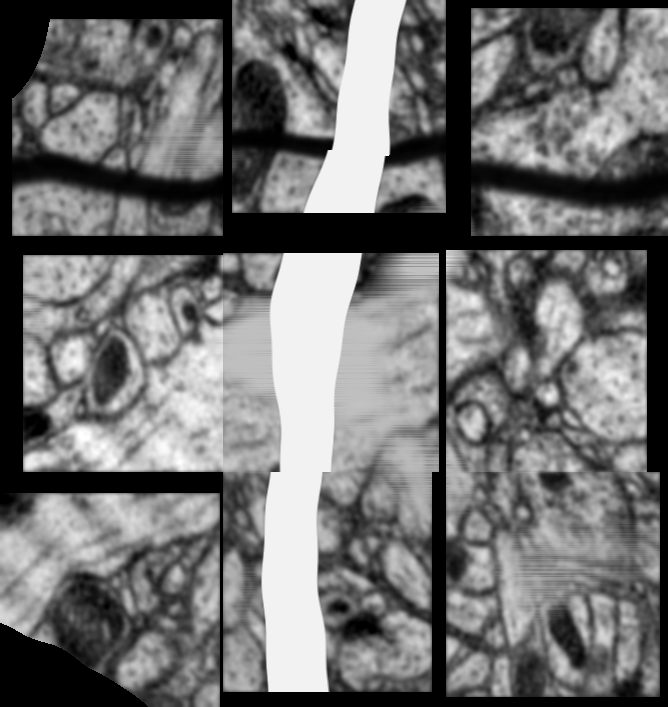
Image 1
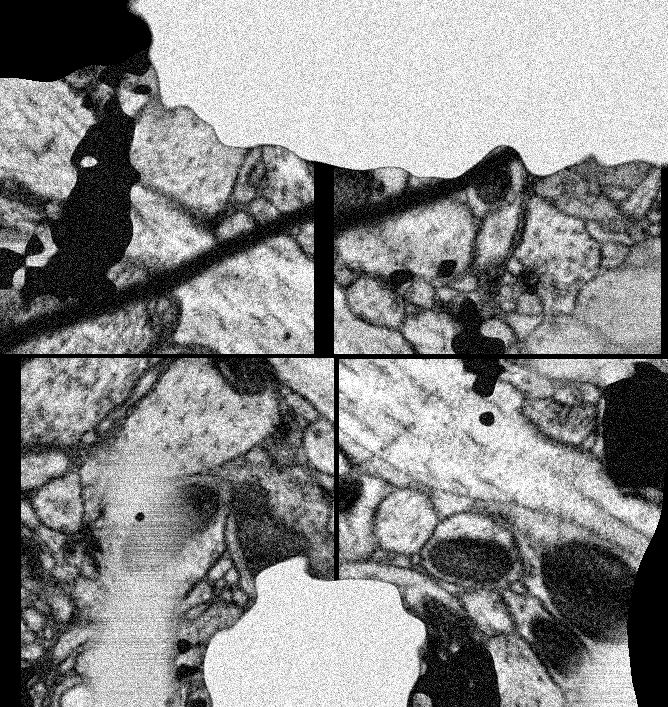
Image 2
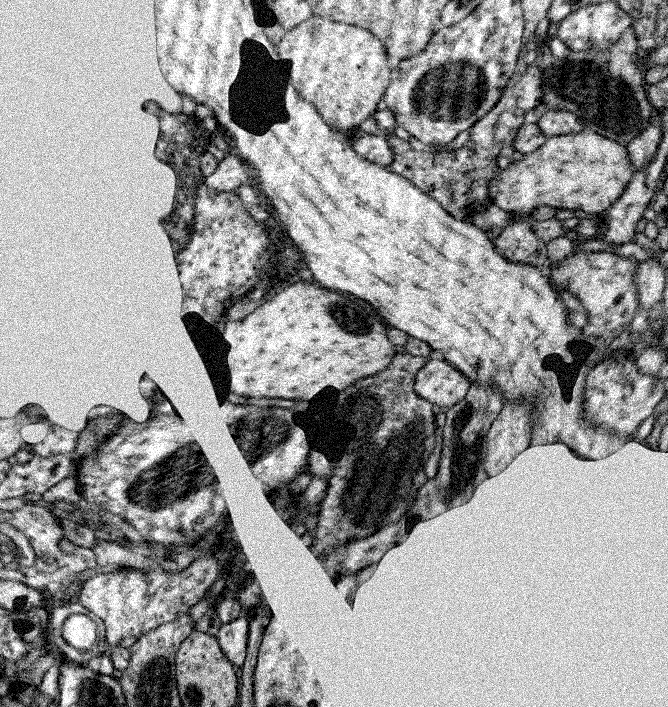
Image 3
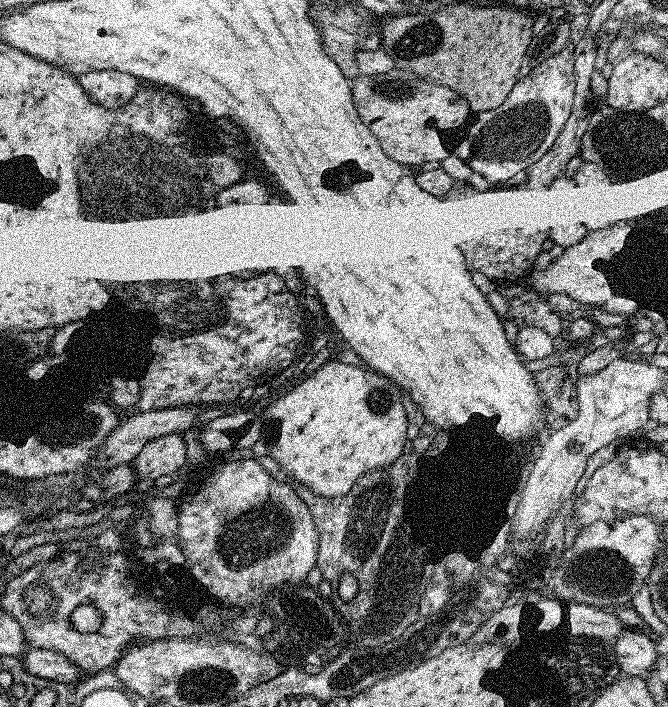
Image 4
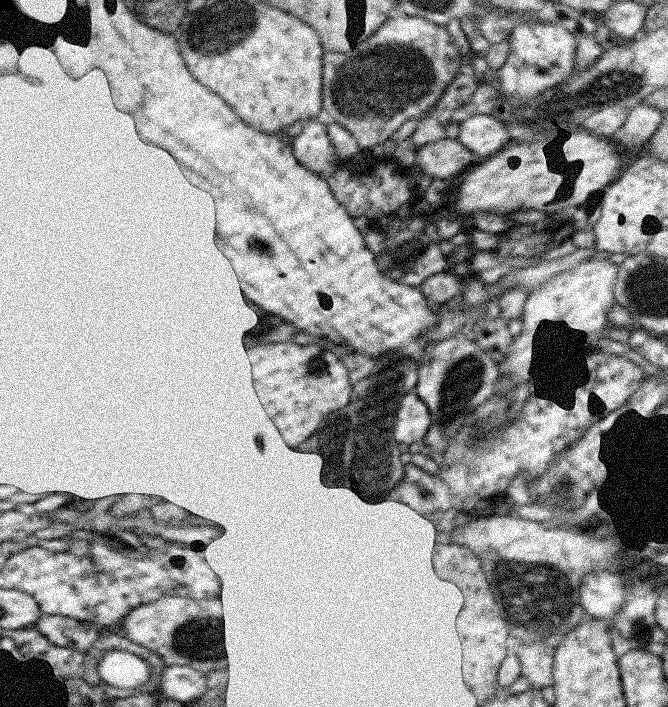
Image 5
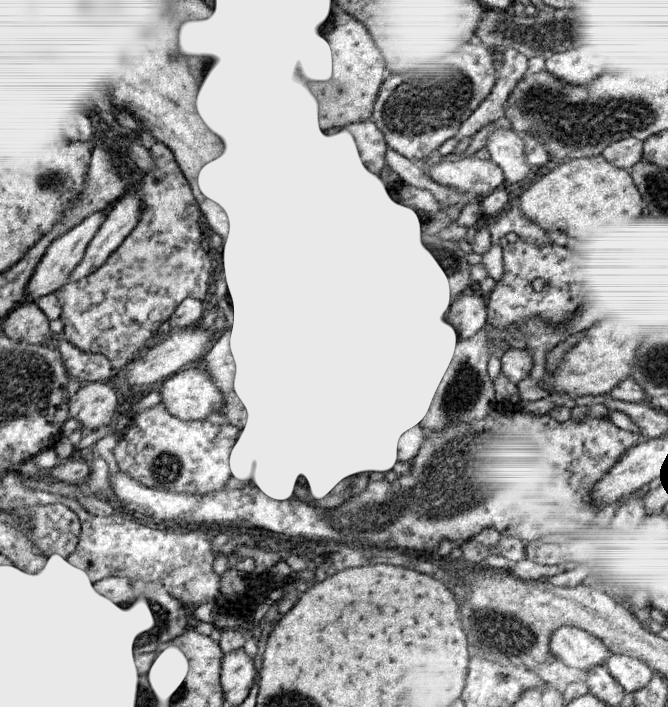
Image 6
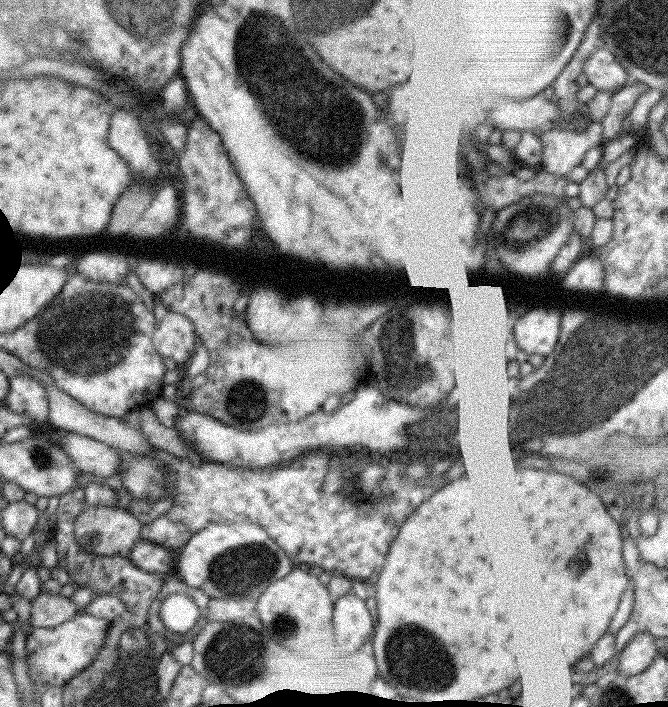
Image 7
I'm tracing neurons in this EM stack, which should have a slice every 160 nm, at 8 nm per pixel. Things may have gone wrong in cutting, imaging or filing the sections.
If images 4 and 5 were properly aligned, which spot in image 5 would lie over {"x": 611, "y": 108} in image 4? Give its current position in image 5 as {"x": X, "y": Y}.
{"x": 513, "y": 77}

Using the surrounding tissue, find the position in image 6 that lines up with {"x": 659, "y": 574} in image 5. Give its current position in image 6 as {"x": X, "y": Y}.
{"x": 622, "y": 631}

